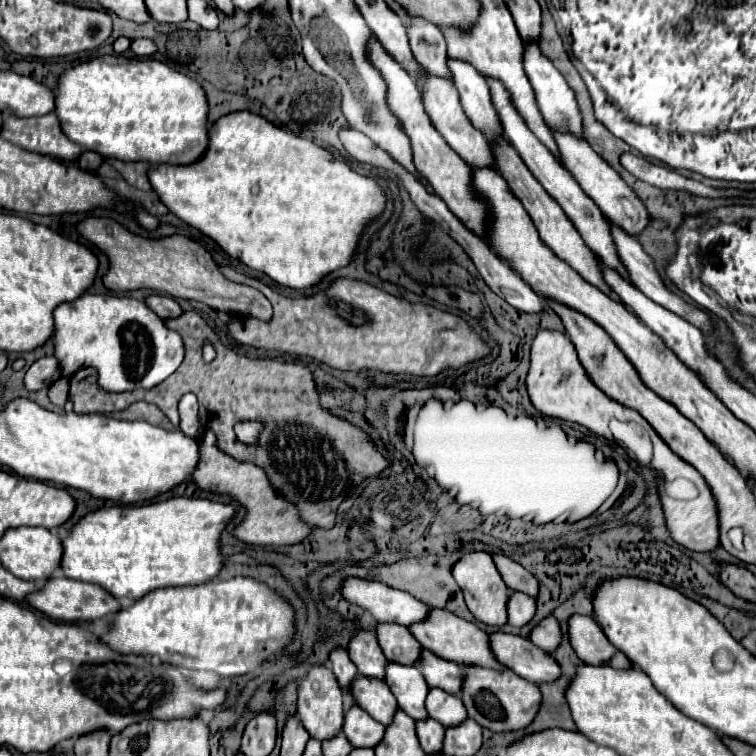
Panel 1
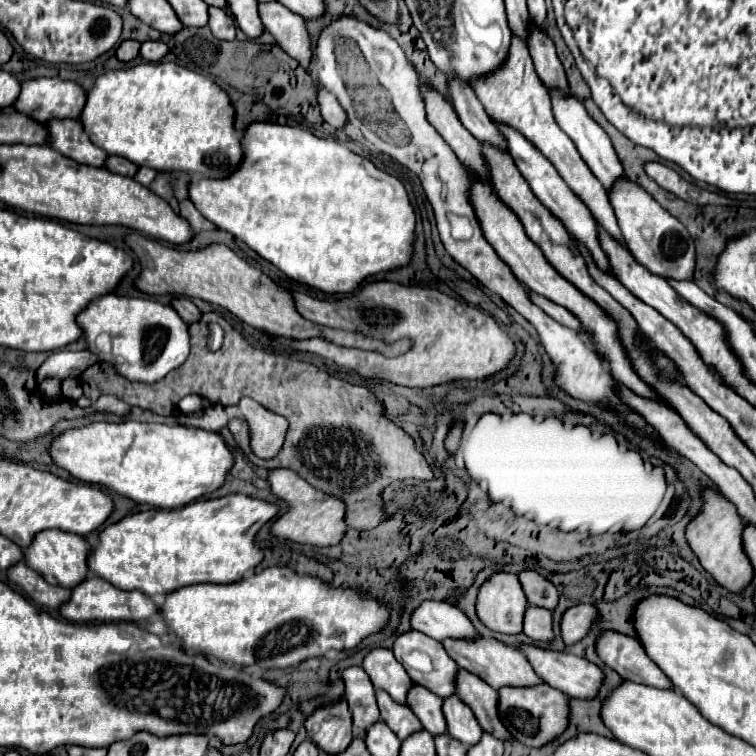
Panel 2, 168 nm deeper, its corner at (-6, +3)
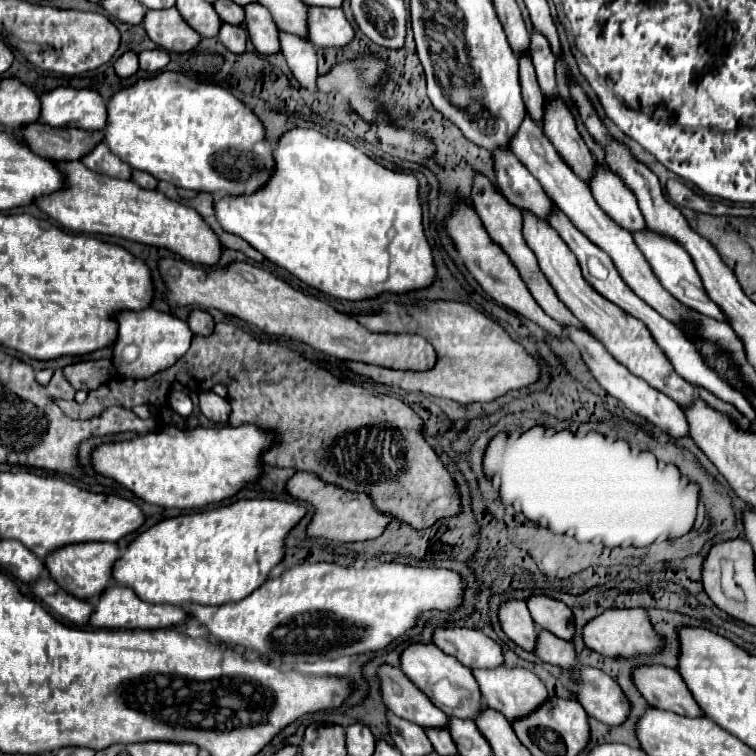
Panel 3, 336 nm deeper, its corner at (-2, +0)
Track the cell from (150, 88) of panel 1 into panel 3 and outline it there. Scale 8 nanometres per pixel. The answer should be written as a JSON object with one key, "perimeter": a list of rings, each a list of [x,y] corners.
{"perimeter":[[[160,72],[154,78],[140,80],[114,94],[108,102],[108,126],[104,128],[104,134],[104,142],[110,150],[132,168],[194,192],[222,192],[226,196],[258,192],[262,184],[268,184],[276,164],[274,150],[266,138],[266,128],[246,104],[218,84],[202,84],[178,72]]]}

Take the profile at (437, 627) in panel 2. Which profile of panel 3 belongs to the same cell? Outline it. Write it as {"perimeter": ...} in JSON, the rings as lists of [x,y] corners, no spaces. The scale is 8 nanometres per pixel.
{"perimeter":[[[436,628],[434,644],[450,656],[456,656],[466,668],[492,670],[504,666],[502,646],[472,628]]]}

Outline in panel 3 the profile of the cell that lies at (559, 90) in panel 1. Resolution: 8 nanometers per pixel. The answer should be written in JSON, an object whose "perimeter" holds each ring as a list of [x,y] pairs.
{"perimeter":[[[608,166],[596,168],[590,190],[594,194],[596,204],[624,230],[634,234],[646,228],[636,196],[632,194],[632,190],[628,190],[628,186],[614,172],[610,172]]]}

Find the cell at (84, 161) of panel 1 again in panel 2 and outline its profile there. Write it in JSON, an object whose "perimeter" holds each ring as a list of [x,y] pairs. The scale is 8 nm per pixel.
{"perimeter":[[[116,155],[108,157],[106,163],[104,163],[104,167],[108,171],[112,171],[112,173],[120,173],[120,175],[126,175],[126,177],[132,177],[136,173],[136,169],[138,169],[132,161],[128,161],[124,157],[116,157]]]}

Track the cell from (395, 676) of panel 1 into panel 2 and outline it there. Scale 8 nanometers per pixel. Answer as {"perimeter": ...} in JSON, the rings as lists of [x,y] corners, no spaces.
{"perimeter":[[[412,683],[412,693],[408,693],[408,705],[414,709],[422,727],[432,735],[446,733],[446,721],[442,715],[442,699],[426,689],[424,685]]]}

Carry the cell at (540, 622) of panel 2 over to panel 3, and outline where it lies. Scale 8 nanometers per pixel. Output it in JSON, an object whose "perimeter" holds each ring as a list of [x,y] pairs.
{"perimeter":[[[542,630],[538,636],[538,646],[534,652],[542,662],[548,662],[552,666],[560,666],[562,672],[572,674],[578,668],[576,662],[576,650],[570,642],[560,640],[558,636]]]}

